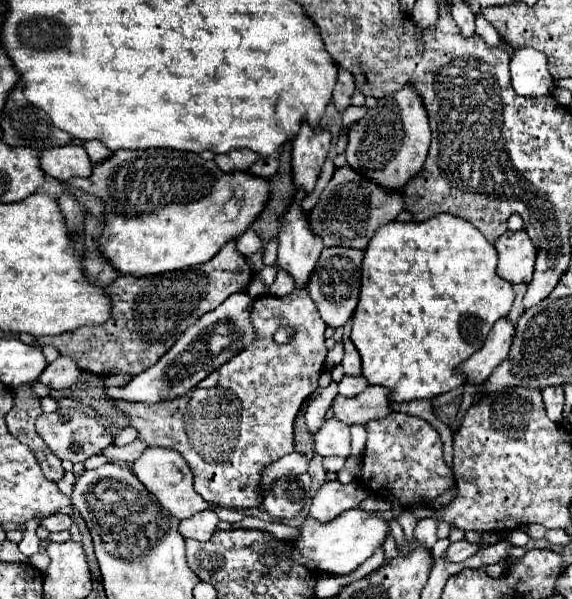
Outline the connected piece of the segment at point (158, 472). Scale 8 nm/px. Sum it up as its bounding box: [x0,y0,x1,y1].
[131,447,245,523]

